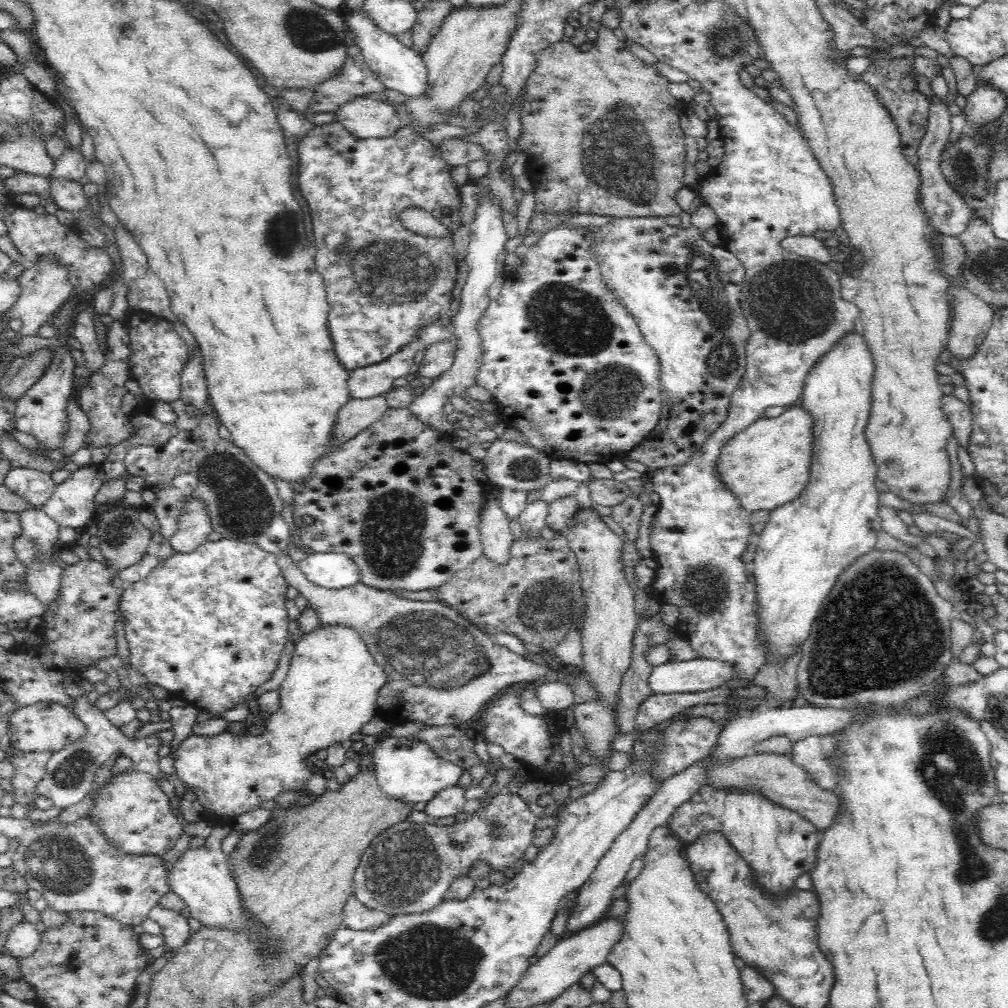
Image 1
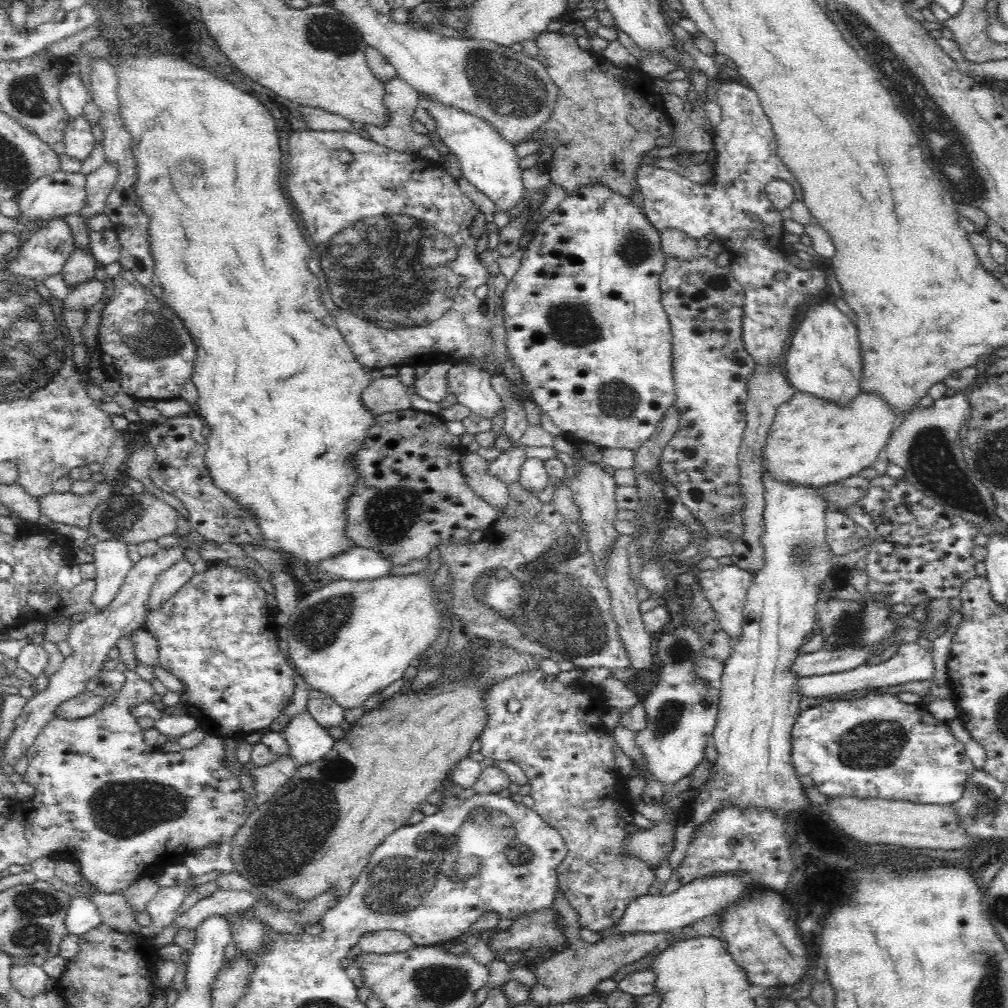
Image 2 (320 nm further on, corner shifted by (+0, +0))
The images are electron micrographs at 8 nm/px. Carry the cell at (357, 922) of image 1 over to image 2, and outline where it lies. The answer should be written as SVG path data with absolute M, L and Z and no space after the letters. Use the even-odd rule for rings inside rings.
M384 930L361 936L359 946L363 953L389 955L391 952L409 951L414 943L404 933Z

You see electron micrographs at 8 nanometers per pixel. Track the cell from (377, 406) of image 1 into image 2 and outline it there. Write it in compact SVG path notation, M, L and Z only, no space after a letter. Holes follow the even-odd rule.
M381 376L373 380L362 393L364 406L375 416L411 408L411 395L398 376Z

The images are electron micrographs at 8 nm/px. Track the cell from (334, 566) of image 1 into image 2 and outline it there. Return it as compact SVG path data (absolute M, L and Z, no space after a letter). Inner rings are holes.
M354 546L334 558L326 559L318 564L329 579L343 581L370 581L387 576L394 565L383 554L362 546Z

